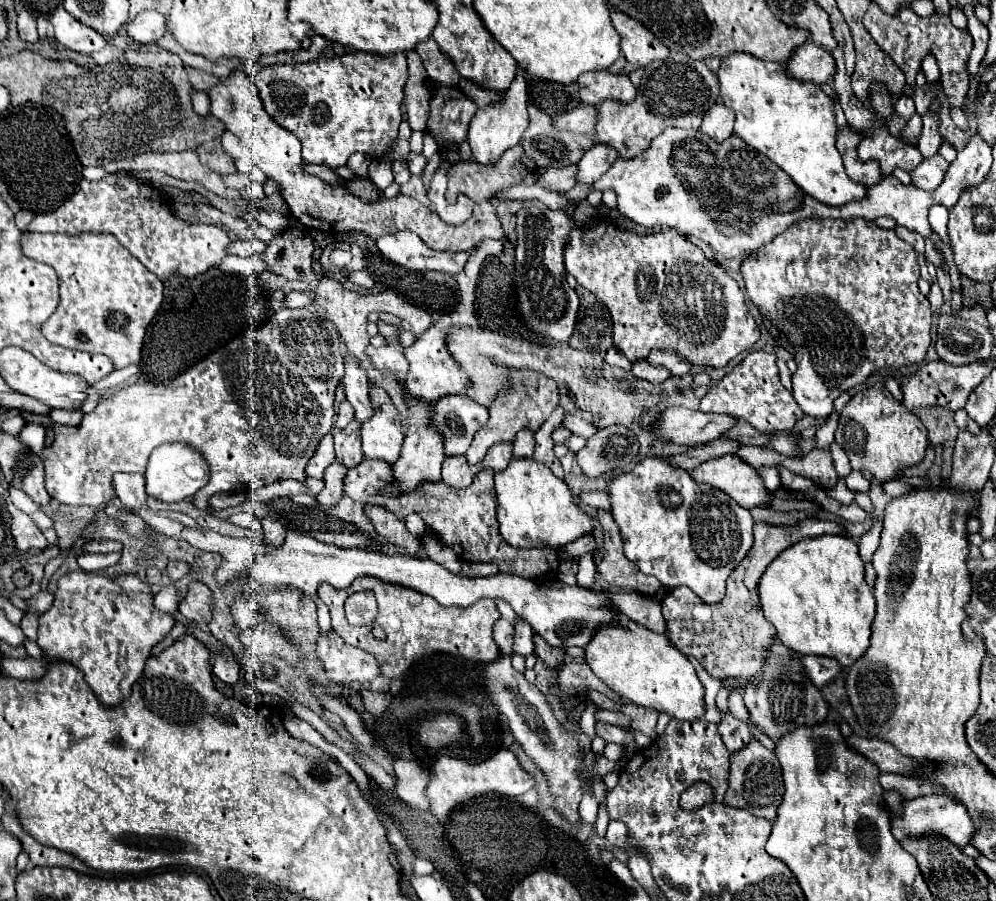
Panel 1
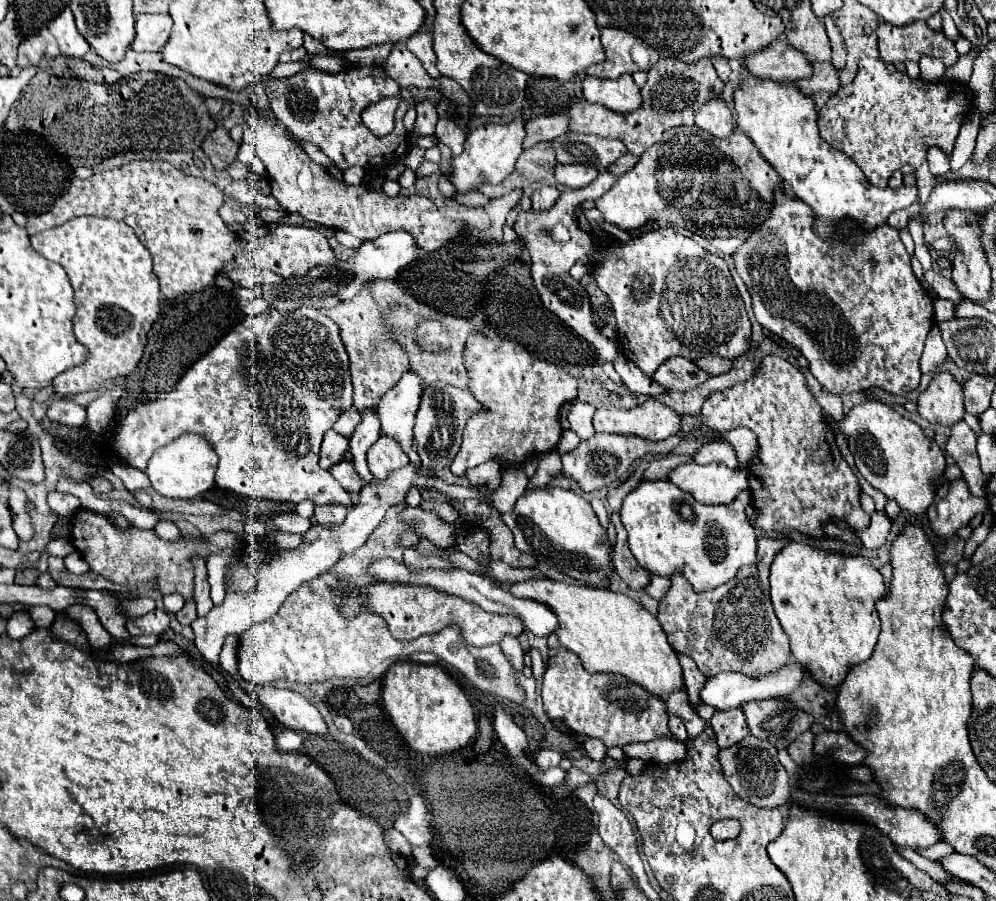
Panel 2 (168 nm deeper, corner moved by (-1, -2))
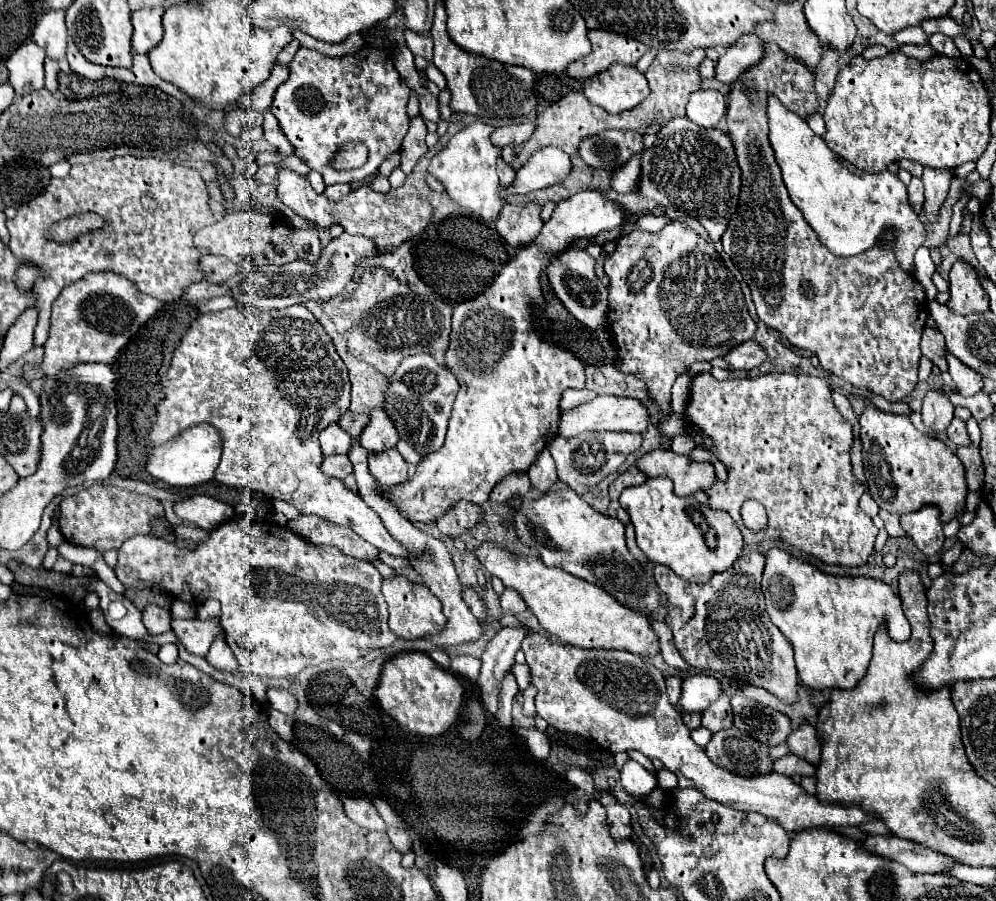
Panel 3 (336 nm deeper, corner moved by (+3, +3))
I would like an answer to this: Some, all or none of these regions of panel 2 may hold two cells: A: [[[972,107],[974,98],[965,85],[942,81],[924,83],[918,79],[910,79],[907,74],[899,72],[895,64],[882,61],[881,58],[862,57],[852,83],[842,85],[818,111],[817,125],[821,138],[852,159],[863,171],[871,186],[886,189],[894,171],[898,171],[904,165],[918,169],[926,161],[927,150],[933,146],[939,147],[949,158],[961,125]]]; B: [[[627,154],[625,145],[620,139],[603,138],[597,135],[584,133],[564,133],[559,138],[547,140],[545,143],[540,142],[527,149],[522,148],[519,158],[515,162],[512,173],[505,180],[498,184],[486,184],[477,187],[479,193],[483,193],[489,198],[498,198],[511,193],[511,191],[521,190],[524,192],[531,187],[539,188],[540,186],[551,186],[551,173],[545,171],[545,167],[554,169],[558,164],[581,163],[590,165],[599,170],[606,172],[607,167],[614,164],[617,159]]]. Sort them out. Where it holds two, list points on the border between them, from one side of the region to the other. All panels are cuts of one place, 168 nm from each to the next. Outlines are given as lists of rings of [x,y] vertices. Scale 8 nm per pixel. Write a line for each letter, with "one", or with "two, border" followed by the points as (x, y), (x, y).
A: one
B: two, border (544, 143), (553, 151), (557, 164)

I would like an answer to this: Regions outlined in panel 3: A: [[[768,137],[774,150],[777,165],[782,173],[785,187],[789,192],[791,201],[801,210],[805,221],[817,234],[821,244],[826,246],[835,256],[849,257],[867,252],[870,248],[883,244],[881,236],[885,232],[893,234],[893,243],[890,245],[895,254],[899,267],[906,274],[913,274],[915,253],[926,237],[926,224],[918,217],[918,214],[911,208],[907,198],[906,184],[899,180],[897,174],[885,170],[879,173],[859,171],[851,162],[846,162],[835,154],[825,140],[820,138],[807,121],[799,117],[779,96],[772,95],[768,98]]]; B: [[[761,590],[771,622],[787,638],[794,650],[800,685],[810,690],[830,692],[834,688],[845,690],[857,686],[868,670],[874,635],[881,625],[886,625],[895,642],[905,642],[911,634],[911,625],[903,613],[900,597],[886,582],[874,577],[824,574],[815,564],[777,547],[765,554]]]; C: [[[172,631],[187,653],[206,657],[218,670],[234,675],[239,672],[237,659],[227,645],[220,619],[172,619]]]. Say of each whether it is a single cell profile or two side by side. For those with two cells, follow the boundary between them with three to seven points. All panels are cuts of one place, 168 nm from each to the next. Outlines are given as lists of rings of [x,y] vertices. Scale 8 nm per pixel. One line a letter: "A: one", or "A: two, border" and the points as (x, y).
A: one
B: one
C: two, border (221, 630), (209, 645), (206, 656)

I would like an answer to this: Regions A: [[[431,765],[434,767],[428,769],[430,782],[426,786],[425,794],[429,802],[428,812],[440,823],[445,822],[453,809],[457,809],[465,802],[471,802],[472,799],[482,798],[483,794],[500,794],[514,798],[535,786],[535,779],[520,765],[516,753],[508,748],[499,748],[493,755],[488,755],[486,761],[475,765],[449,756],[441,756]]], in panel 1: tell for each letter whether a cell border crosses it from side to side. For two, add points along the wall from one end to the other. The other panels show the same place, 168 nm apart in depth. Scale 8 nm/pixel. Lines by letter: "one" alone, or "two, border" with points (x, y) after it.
A: one

